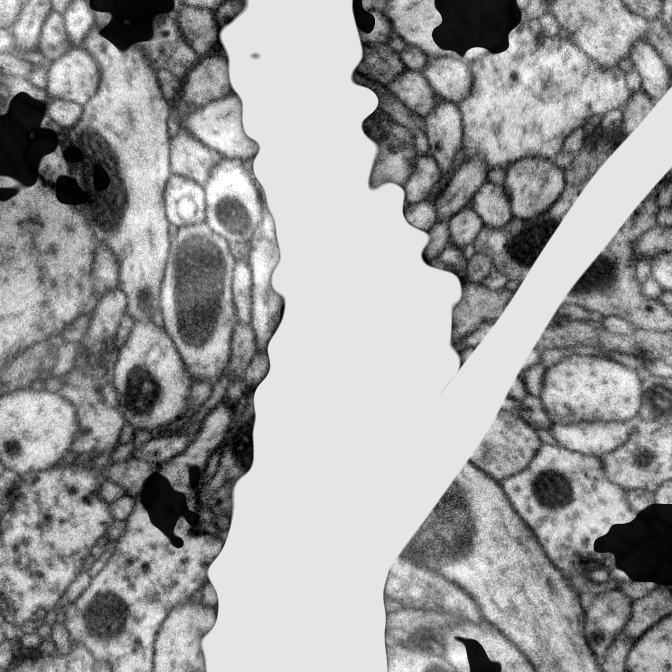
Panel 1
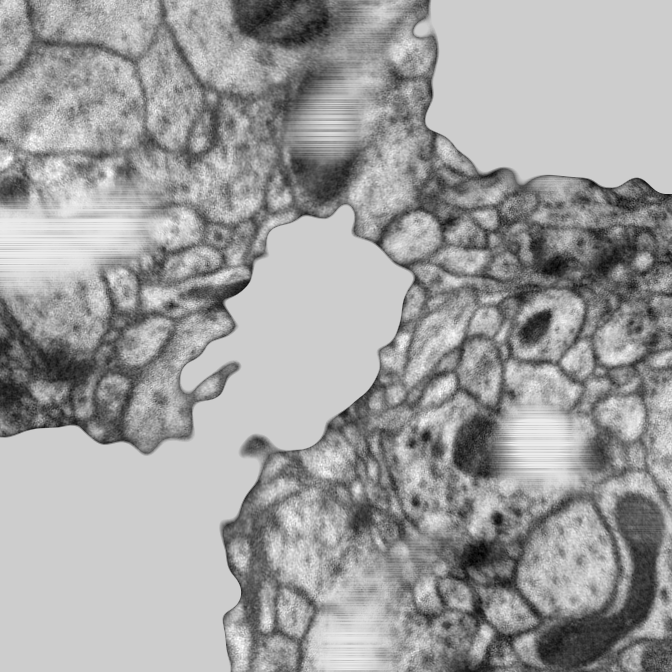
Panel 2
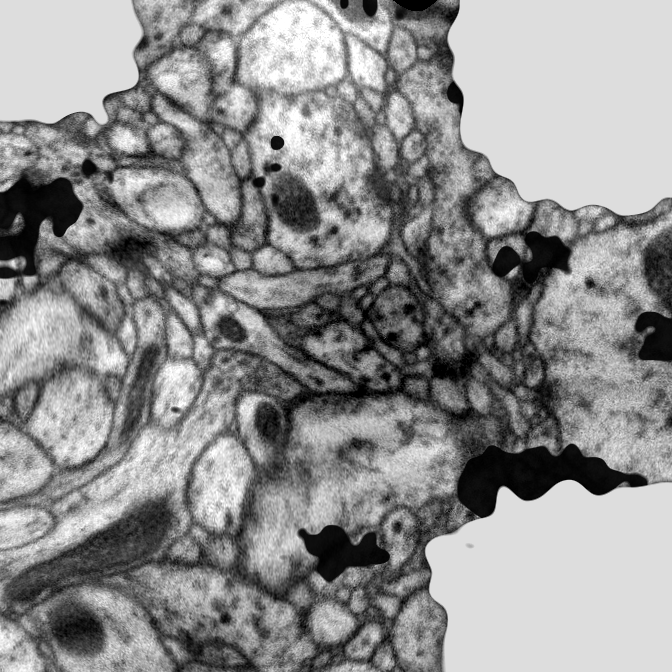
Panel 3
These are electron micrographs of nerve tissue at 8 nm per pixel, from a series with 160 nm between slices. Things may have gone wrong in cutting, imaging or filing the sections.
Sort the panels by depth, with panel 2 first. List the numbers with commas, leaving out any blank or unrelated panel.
2, 3, 1

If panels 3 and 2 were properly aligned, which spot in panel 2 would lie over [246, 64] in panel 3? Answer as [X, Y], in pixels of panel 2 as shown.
[580, 488]

